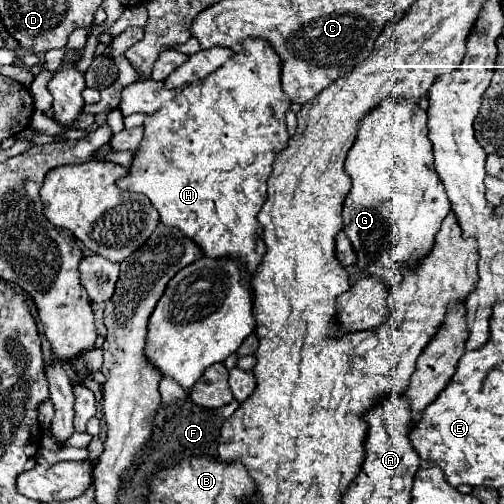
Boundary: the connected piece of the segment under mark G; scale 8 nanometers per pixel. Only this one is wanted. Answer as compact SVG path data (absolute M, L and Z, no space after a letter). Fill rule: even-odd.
M386 99L386 103L372 109L360 121L356 143L346 157L346 173L352 179L352 189L344 201L344 233L358 257L356 265L366 269L366 275L378 277L388 287L400 287L402 269L418 267L420 261L430 255L440 223L452 211L440 175L434 169L426 113L418 105L400 103L400 99Z

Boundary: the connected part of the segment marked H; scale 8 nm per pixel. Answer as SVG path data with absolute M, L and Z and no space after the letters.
M246 39L244 53L232 55L220 69L204 81L180 89L160 111L144 123L144 139L136 149L136 159L130 173L120 179L120 187L146 195L160 213L160 221L180 229L192 239L210 259L236 259L242 271L240 283L250 289L258 265L266 253L263 228L258 223L258 211L266 201L266 179L272 173L272 163L290 135L284 113L290 99L280 87L280 57L262 39Z

